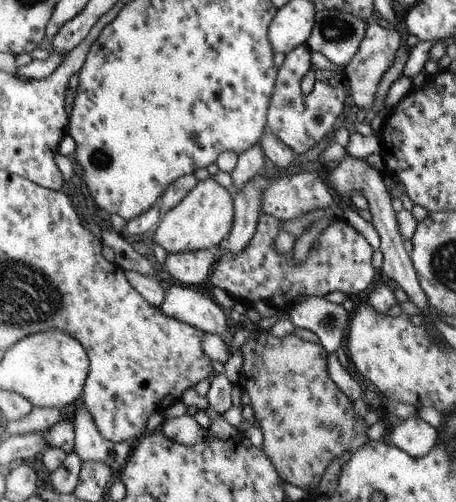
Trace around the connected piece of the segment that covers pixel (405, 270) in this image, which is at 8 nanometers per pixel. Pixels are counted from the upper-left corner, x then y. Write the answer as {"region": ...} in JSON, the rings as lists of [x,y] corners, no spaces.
{"region":[[[347,152],[346,156],[337,166],[333,167],[327,179],[330,180],[335,191],[338,194],[341,193],[343,196],[348,196],[348,200],[353,192],[361,192],[365,196],[368,203],[367,210],[371,213],[371,217],[373,217],[372,226],[376,229],[380,237],[379,250],[384,257],[382,265],[383,273],[391,278],[391,280],[395,280],[397,285],[407,293],[409,300],[423,309],[428,304],[428,299],[419,285],[409,253],[407,254],[404,248],[404,239],[401,238],[401,234],[399,233],[396,212],[392,206],[392,196],[384,182],[383,175],[384,172],[382,172],[382,169],[371,167],[366,162],[366,158],[355,159],[349,156]]]}

